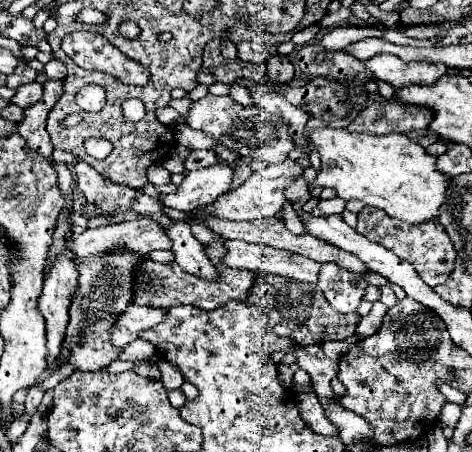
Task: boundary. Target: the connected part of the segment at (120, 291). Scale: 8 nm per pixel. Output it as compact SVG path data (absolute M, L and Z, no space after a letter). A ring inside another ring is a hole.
M112 251L112 255L100 255L100 259L80 259L80 257L76 257L76 267L80 271L80 279L78 279L76 295L72 297L72 307L68 311L70 321L68 321L68 331L66 331L64 343L62 343L62 347L70 353L66 357L66 363L70 363L74 367L74 371L104 369L120 357L122 351L112 347L110 331L116 323L116 315L120 315L120 311L126 311L126 307L132 305L132 273L136 273L136 267L140 267L140 263L144 263L144 259L148 259L148 257L128 255L126 251Z

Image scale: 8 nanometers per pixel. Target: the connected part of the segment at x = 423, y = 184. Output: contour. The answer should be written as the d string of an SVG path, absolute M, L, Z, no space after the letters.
M344 127L310 129L308 139L316 145L322 161L316 177L306 183L308 189L332 187L338 197L346 201L360 199L366 205L384 209L388 215L408 223L426 223L438 217L450 177L436 169L436 157L428 155L416 141L402 133L370 135L348 131Z

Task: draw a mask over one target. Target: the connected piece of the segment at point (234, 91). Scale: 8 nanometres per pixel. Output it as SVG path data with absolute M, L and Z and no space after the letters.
M232 83L232 89L230 90L230 97L234 99L237 103L244 106L253 105L253 99L245 87L238 85L237 83Z

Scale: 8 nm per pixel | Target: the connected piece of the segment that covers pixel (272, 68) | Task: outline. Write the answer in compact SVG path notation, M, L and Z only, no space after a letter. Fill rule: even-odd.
M274 55L270 61L268 61L268 79L272 83L290 83L294 79L294 67L292 63L288 61L288 57L282 57L282 55Z

